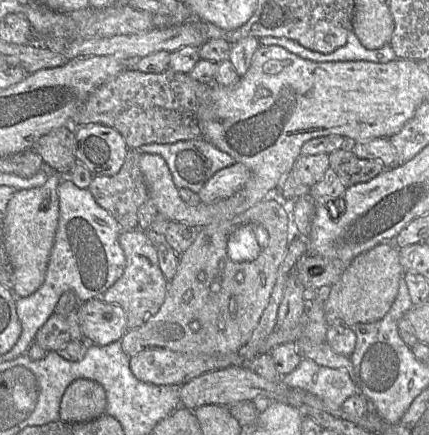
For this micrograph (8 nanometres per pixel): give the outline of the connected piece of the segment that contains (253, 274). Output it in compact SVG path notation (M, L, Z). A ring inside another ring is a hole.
M274 195L232 219L200 228L195 241L179 256L176 274L169 281L162 306L144 324L125 332L120 340L122 350L128 357L133 357L147 347L162 347L187 354L219 354L240 350L250 340L269 303L278 269L287 254L289 243L285 203ZM244 224L251 224L254 230L256 225L261 225L267 232L267 245L261 249L259 256L253 261L236 262L228 255L228 240L234 230Z

